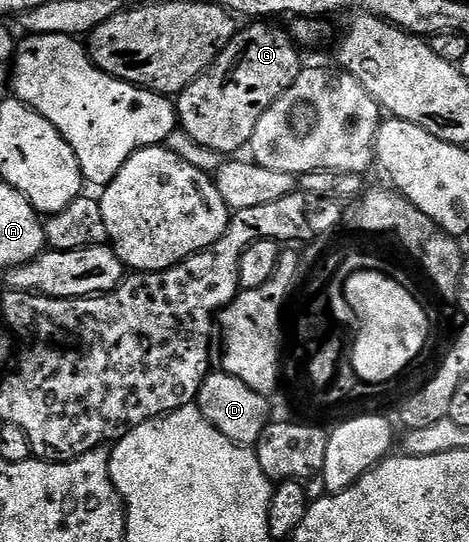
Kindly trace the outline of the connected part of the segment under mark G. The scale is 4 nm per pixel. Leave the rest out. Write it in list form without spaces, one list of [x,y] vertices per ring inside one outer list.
[[[257,19],[246,27],[238,28],[237,34],[227,43],[225,50],[217,56],[213,64],[205,72],[200,73],[186,89],[175,97],[175,108],[179,127],[191,135],[203,147],[211,147],[211,151],[222,155],[237,155],[240,149],[248,146],[251,135],[255,135],[255,127],[259,119],[295,83],[295,79],[301,74],[303,62],[297,52],[298,46],[284,28],[277,23],[266,23]]]

